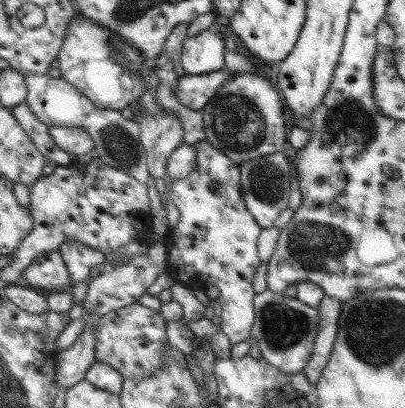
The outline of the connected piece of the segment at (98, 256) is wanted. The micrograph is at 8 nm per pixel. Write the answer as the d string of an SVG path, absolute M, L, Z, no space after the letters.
M75 240L65 242L59 251L68 265L74 284L76 282L88 283L92 276L107 264L104 252L81 242L75 242Z

